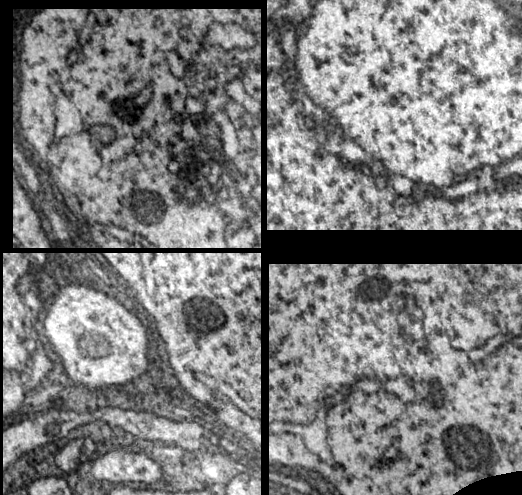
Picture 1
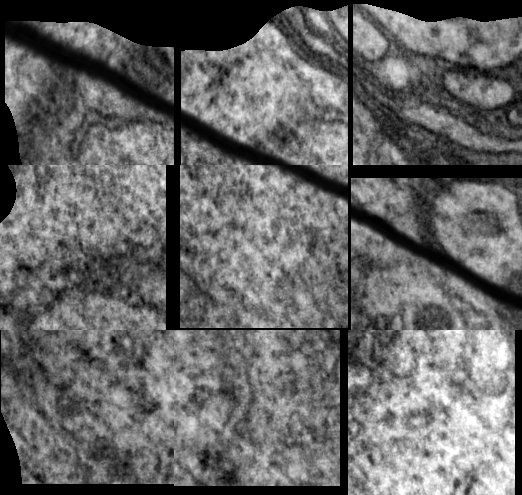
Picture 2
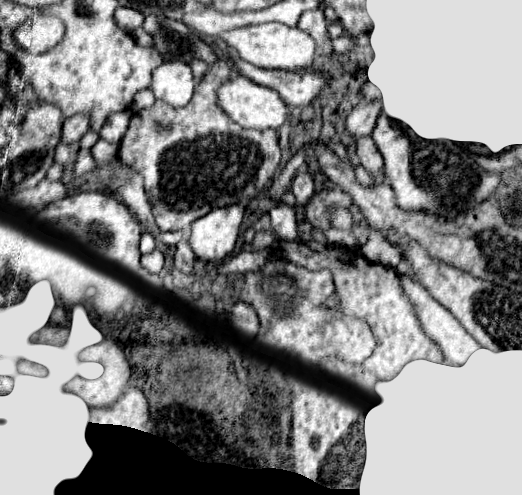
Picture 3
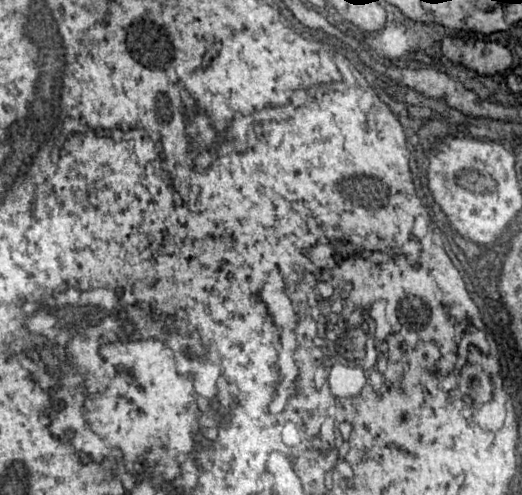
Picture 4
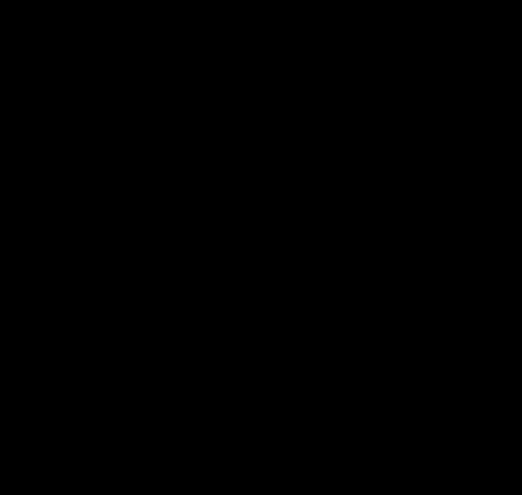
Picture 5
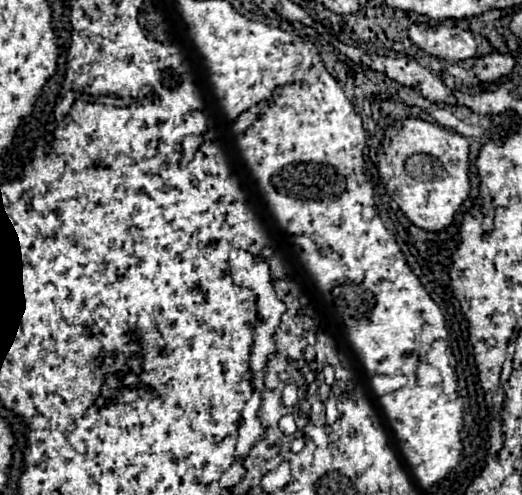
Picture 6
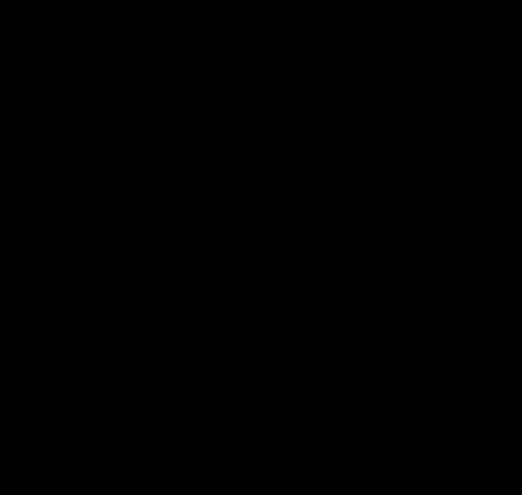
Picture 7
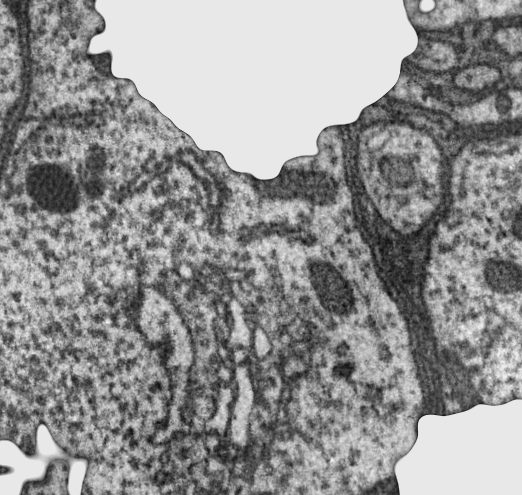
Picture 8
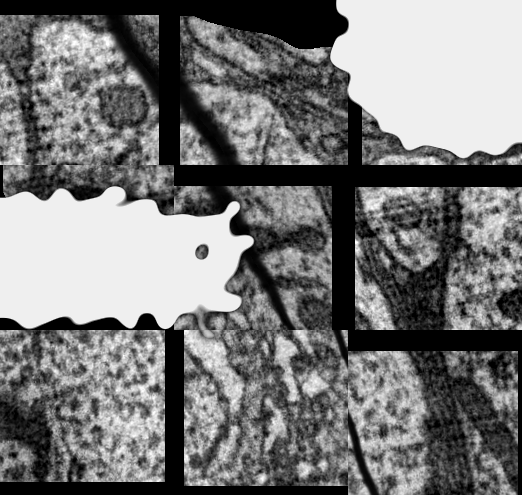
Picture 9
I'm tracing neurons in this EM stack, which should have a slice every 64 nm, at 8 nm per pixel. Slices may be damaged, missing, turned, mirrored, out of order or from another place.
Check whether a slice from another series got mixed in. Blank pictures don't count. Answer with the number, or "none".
3

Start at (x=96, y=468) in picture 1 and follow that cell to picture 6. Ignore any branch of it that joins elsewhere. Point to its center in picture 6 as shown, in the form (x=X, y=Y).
(x=450, y=44)

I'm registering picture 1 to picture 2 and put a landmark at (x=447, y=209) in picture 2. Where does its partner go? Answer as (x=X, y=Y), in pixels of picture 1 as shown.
(x=138, y=353)

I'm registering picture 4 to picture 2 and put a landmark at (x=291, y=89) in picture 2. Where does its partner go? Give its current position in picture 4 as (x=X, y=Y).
(x=284, y=61)

